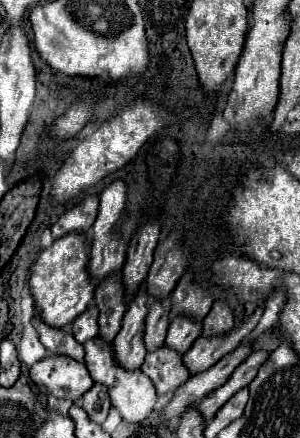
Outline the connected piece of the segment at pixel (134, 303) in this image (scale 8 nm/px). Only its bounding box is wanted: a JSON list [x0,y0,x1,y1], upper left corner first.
[113,286,149,370]

